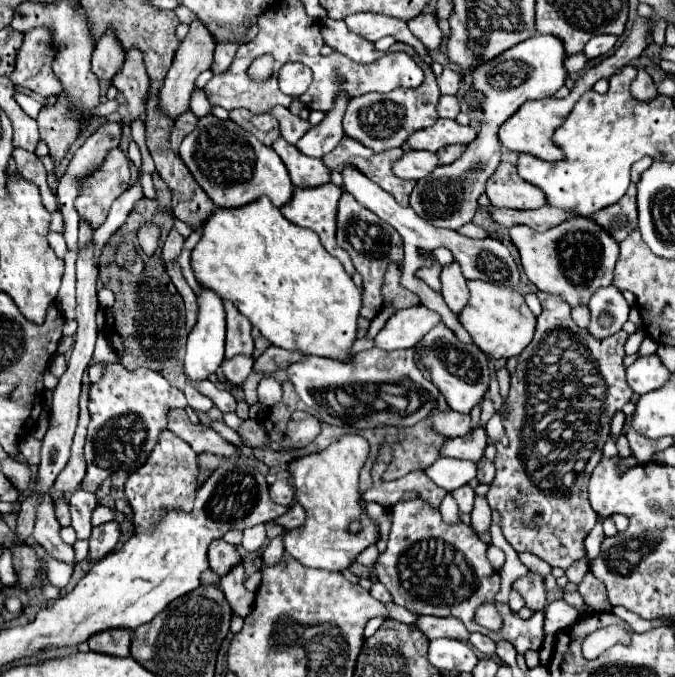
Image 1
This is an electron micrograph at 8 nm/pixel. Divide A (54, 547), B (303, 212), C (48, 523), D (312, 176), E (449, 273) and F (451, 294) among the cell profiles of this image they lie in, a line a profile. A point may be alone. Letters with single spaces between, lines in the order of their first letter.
A C
B
D
E F

